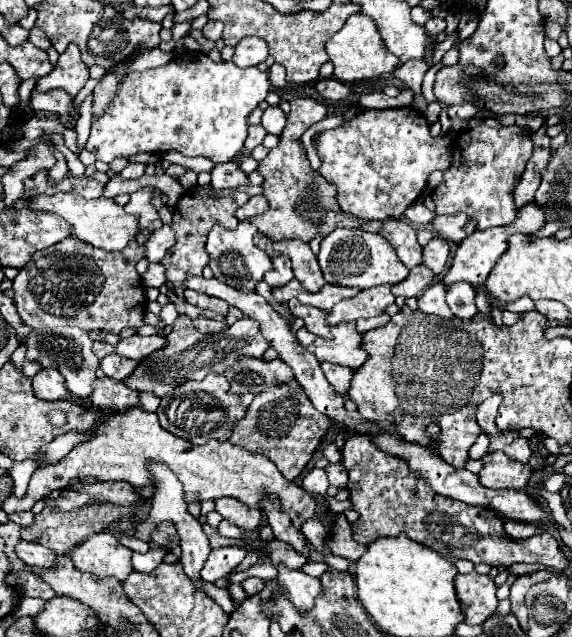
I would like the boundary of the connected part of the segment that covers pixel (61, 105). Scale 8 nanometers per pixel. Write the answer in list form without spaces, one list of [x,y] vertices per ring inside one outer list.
[[[32,90],[30,108],[32,108],[32,110],[58,112],[58,114],[62,114],[62,116],[60,116],[60,122],[62,122],[64,126],[68,126],[68,128],[74,128],[72,122],[70,122],[70,116],[68,116],[68,112],[72,110],[72,96],[66,94],[64,90],[46,90],[46,92]]]

